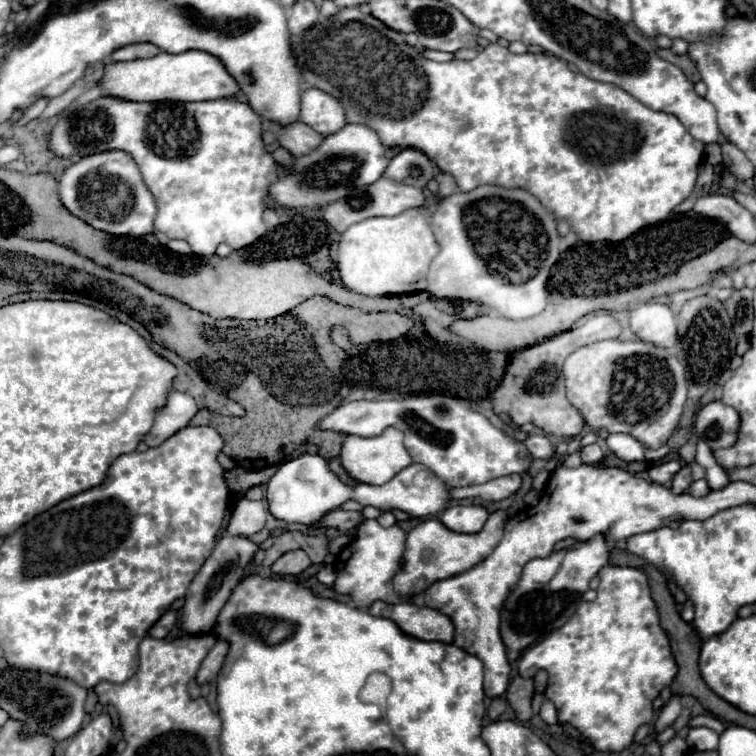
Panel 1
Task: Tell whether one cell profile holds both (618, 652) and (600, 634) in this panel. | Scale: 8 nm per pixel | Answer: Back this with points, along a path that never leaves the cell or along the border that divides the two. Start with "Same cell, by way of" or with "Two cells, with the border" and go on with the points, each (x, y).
Same cell, by way of (602, 652)

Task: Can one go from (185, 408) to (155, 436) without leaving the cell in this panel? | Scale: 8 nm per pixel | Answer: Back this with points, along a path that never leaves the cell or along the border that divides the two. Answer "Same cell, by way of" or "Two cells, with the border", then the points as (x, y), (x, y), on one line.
Same cell, by way of (172, 421)

